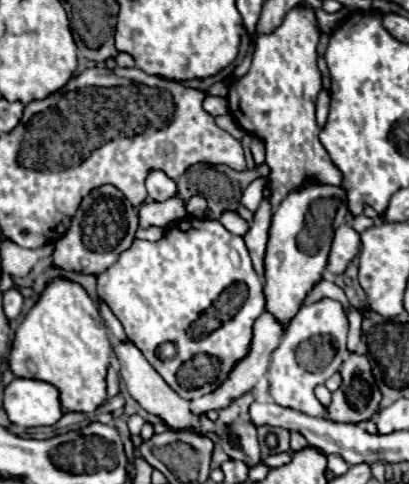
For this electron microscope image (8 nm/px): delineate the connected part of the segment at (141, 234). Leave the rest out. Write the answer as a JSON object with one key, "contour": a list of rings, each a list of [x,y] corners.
{"contour":[[[151,226],[149,230],[137,230],[135,238],[141,238],[141,240],[151,240],[151,242],[155,242],[155,240],[161,240],[161,238],[163,238],[163,234],[165,234],[165,230]]]}

